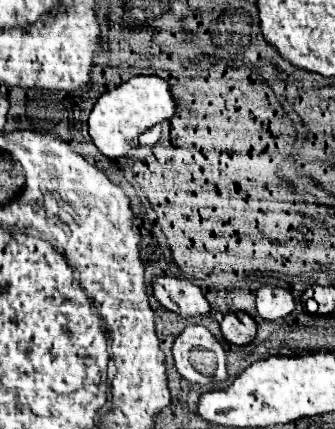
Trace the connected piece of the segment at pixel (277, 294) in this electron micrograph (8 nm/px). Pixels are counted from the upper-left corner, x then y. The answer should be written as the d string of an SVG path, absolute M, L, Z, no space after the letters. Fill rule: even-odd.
M262 284L256 290L256 310L264 320L282 320L294 310L292 294L280 286Z

